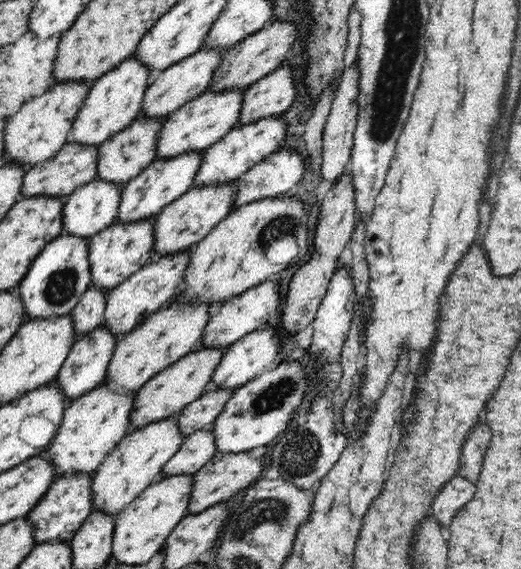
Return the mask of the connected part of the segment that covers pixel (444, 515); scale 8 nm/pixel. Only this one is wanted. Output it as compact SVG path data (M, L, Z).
M455 476L445 488L439 492L432 504L432 516L447 536L449 526L455 520L455 514L475 498L476 485L461 476Z

